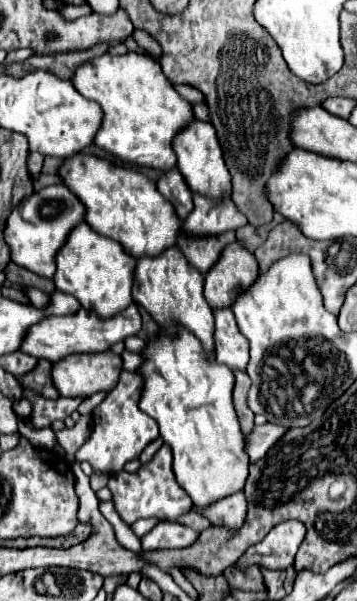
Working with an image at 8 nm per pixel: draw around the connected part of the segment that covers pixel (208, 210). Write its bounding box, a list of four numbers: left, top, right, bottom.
[183,193,247,235]

